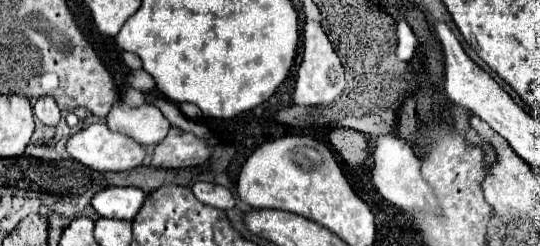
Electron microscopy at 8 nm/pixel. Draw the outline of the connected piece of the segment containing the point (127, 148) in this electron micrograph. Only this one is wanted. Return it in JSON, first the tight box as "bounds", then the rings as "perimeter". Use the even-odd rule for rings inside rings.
{"bounds":[66,123,146,171],"perimeter":[[[94,123],[78,133],[74,133],[66,145],[68,153],[84,163],[86,167],[90,169],[96,169],[96,171],[130,171],[130,169],[136,169],[142,165],[144,157],[146,157],[146,149],[144,145],[136,143],[134,139],[130,139],[128,135],[122,135],[122,133],[114,133],[110,131],[104,123]]]}

